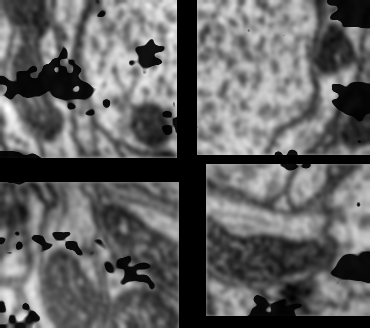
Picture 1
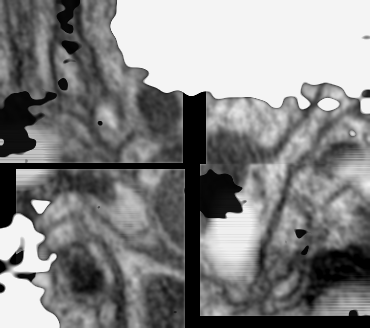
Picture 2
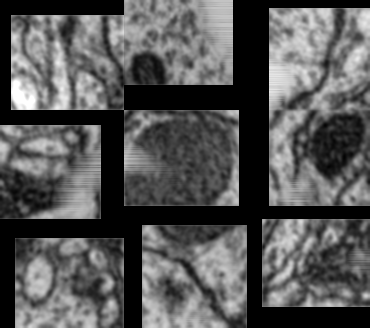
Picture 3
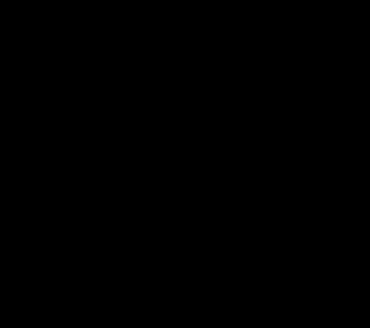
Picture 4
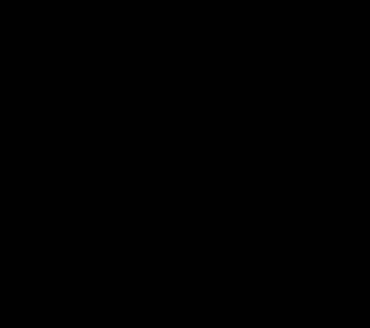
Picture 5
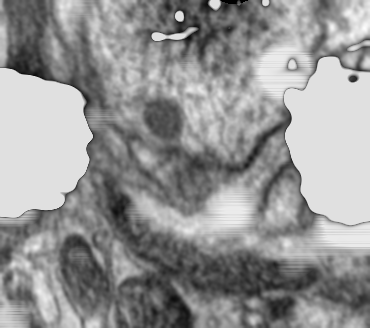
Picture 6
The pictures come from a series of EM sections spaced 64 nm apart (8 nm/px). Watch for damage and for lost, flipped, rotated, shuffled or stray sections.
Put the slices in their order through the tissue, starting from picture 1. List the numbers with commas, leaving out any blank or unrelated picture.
1, 6, 2, 3

